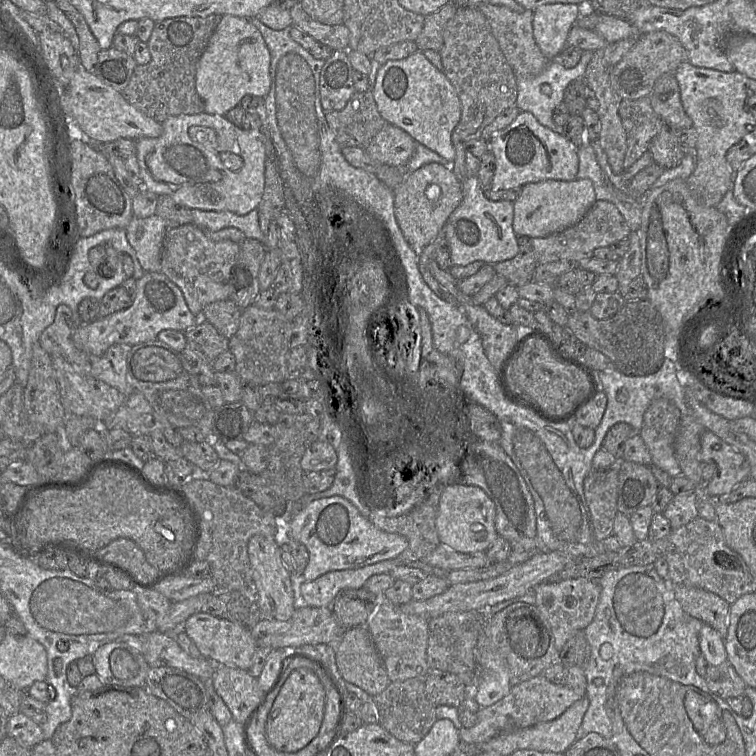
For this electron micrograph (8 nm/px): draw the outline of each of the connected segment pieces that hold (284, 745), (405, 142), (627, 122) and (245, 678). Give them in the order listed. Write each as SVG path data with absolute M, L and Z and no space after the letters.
M307 668L293 671L282 686L268 714L265 735L276 750L297 752L306 747L319 733L325 711L326 694L318 676Z
M387 123L366 148L369 156L385 165L406 167L416 141L404 130Z
M649 96L637 100L622 99L618 111L626 133L627 150L623 167L627 170L649 150L663 121L655 113Z
M217 666L212 683L231 712L232 719L239 724L246 724L249 714L258 705L263 692L257 679L248 671L234 666Z

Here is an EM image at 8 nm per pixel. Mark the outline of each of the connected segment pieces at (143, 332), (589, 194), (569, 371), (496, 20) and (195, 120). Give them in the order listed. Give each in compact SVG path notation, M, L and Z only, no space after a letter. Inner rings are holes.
M161 271L145 272L136 280L136 289L131 296L132 304L127 309L114 312L104 318L97 318L91 323L81 323L72 334L74 346L80 351L101 356L113 345L134 346L156 340L157 335L167 329L185 332L200 320L188 308L179 287Z
M545 180L528 183L514 202L513 229L517 236L544 238L577 224L596 202L591 180L573 181Z
M537 337L524 343L517 356L510 362L505 374L505 383L512 396L553 417L568 415L575 403L589 391L586 374L573 365L557 361L549 352L546 343Z
M491 3L479 6L478 10L487 18L492 34L515 75L537 76L545 69L550 61L541 52L533 35L534 11L525 9L517 13L506 6Z
M205 112L171 116L162 122L162 127L159 137L135 140L143 188L158 196L168 195L189 209L246 215L258 208L264 192L267 159L261 130L246 131L224 116ZM192 126L212 128L216 132L216 148L209 149L192 140L188 135Z

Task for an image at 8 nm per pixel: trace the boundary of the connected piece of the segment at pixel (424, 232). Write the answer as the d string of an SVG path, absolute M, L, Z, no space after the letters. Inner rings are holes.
M428 163L407 174L394 190L394 212L404 238L415 252L431 243L463 200L462 183L440 163Z

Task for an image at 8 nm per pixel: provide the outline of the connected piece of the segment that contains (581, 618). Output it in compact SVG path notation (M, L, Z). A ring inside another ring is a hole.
M576 578L542 583L535 587L534 592L535 605L549 624L555 647L560 652L573 635L584 630L593 621L600 599L601 587L598 581Z

